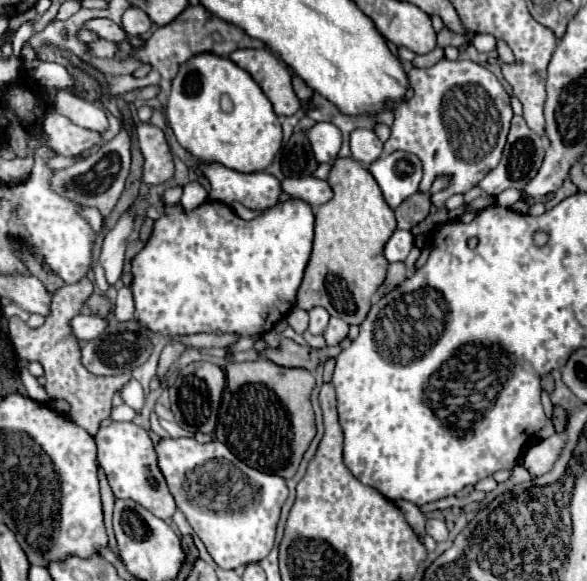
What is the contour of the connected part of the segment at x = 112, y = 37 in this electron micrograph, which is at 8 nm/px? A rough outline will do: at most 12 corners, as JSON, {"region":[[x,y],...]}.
{"region":[[105,17],[85,21],[85,29],[107,41],[127,37],[131,45],[141,43],[129,37],[119,25]]}

